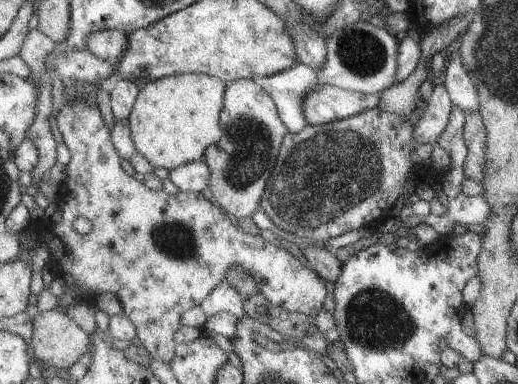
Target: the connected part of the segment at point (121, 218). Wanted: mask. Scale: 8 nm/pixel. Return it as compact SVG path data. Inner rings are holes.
M78 96L70 101L65 100L64 104L56 114L57 127L71 154L71 159L66 165L68 179L61 185L59 191L58 201L60 203L60 210L58 215L49 222L42 220L40 222L35 221L29 223L22 232L22 235L25 235L25 239L21 239L21 242L26 245L26 249L28 249L29 253L42 244L48 244L51 253L50 267L53 268L56 276L57 274L61 274L68 277L72 276L75 279L75 283L67 288L67 292L63 293L58 298L58 308L60 310L67 313L67 309L76 300L83 298L95 299L106 292L115 293L122 300L124 313L129 315L130 319L134 322L134 325L136 325L137 335L143 345L153 355L154 359L161 361L162 363L167 363L169 366L176 357L178 344L174 341L174 335L176 335L176 331L182 327L180 324L182 315L184 315L188 309L192 309L192 307L196 307L196 305L200 306L203 299L206 299L206 296L210 295L210 293L214 291L214 288L225 279L226 272L232 266L242 266L247 272L250 272L252 277L258 282L260 292L262 292L274 305L283 307L285 310L290 310L291 312L300 312L312 316L313 318L322 311L324 301L326 301L326 293L328 293L328 291L326 291L327 281L313 269L308 269L306 265L302 265L302 261L296 259L292 253L289 253L284 248L276 247L274 243L269 243L260 235L252 235L242 231L240 226L232 221L232 217L226 215L226 210L223 210L221 206L213 201L213 199L208 200L206 197L203 197L201 192L194 193L181 191L179 194L172 195L166 193L164 190L149 189L144 183L141 183L138 179L134 179L132 175L128 175L128 173L122 169L122 158L114 145L111 129L106 125L100 107L98 107L98 104L96 104L90 96ZM78 217L85 217L92 223L89 233L82 234L72 229L72 225L74 225L74 221L76 221Z

